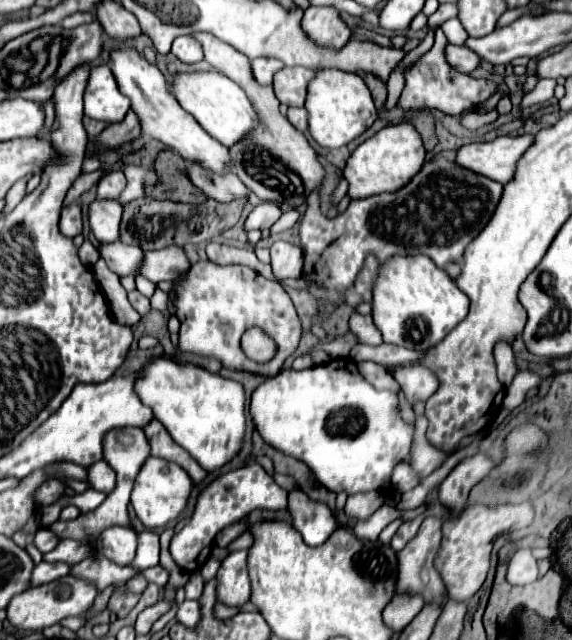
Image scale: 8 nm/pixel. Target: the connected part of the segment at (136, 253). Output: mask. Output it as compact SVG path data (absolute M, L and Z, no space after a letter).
M114 241L110 245L100 243L98 251L106 265L118 275L134 275L144 257L142 249L136 249L134 245L126 245L122 241Z

